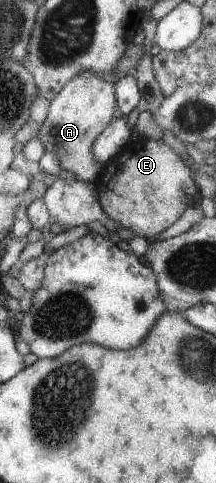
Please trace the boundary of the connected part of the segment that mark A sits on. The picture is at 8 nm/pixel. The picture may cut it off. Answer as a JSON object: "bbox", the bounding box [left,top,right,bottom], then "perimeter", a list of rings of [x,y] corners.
{"bbox":[36,71,117,183],"perimeter":[[[81,71],[68,80],[49,101],[47,116],[40,124],[36,138],[58,162],[61,175],[72,175],[88,183],[94,183],[103,166],[96,163],[91,147],[97,135],[111,122],[113,106],[117,104],[114,83],[104,81],[87,71]]]}

